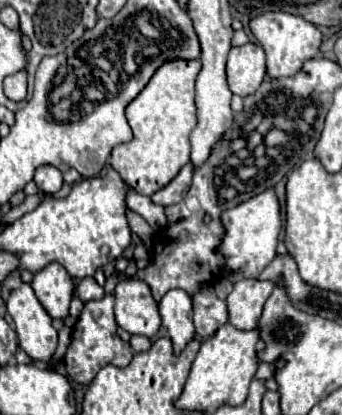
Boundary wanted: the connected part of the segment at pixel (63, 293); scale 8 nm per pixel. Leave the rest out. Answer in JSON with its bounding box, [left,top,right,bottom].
[30,262,74,318]

